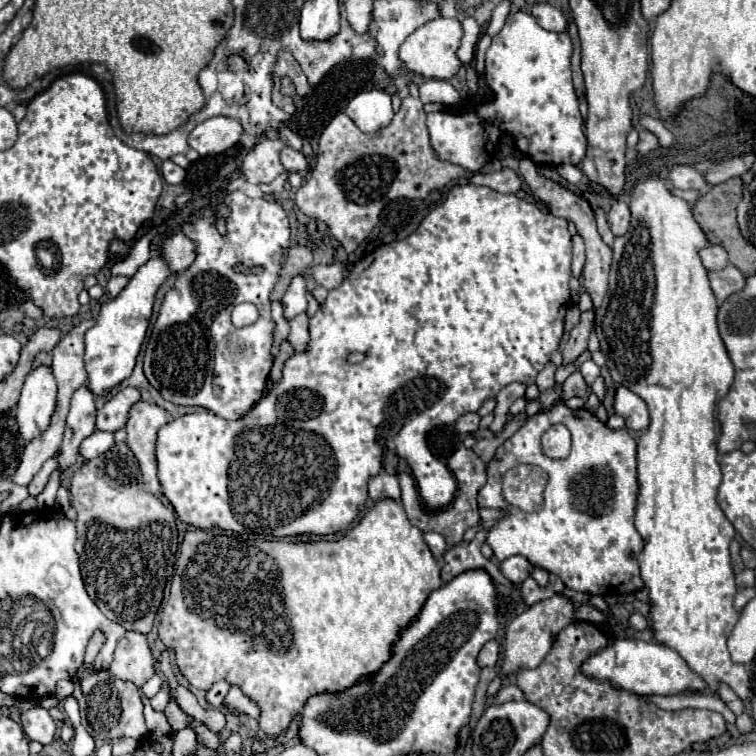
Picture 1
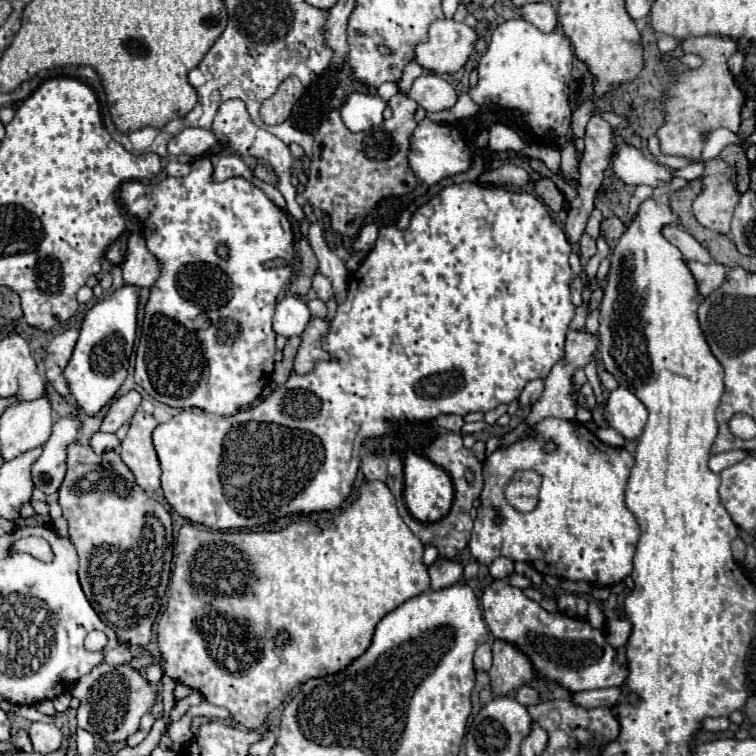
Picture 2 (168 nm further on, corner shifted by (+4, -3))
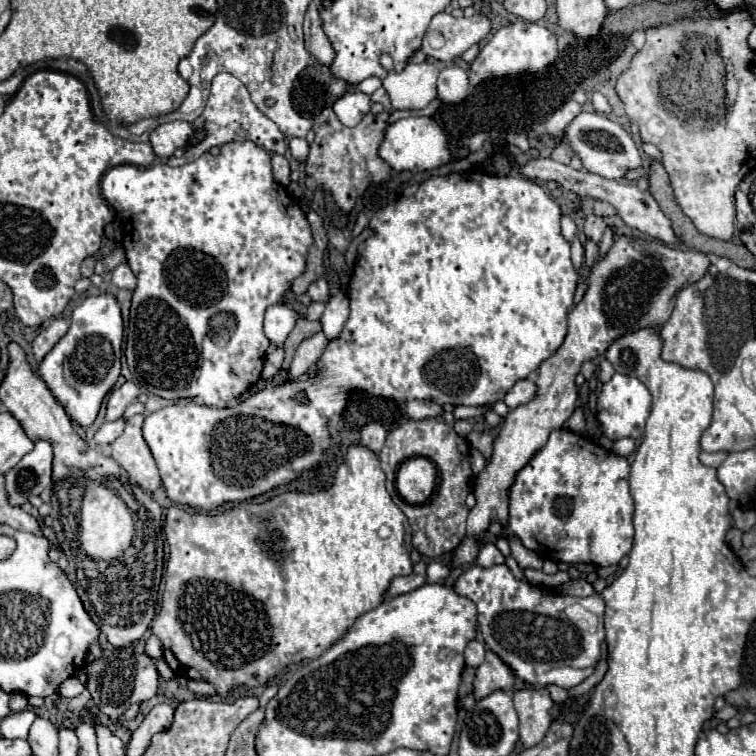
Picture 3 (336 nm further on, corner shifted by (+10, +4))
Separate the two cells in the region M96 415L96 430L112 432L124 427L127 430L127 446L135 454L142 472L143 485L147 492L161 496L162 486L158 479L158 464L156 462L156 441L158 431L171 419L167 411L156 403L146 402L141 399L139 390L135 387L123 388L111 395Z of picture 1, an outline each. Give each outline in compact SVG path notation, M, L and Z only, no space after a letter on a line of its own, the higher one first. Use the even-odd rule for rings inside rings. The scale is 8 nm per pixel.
M135 387L123 388L111 395L111 400L96 415L96 430L114 433L126 426L129 409L139 400L142 400L141 394Z
M139 400L129 409L124 426L127 430L126 443L137 458L145 490L158 496L161 496L162 486L158 479L156 441L158 431L170 420L170 415L162 406Z

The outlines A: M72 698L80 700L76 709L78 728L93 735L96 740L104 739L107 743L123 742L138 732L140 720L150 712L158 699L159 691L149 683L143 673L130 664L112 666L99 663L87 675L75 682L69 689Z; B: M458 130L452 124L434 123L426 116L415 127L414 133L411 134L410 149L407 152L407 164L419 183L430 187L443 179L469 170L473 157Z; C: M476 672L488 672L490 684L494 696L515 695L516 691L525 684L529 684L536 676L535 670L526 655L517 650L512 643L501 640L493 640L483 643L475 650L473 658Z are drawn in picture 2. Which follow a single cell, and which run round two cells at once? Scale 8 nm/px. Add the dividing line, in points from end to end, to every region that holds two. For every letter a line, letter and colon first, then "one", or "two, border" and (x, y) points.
A: one
B: one
C: two, border (491, 641), (492, 659), (488, 672)

